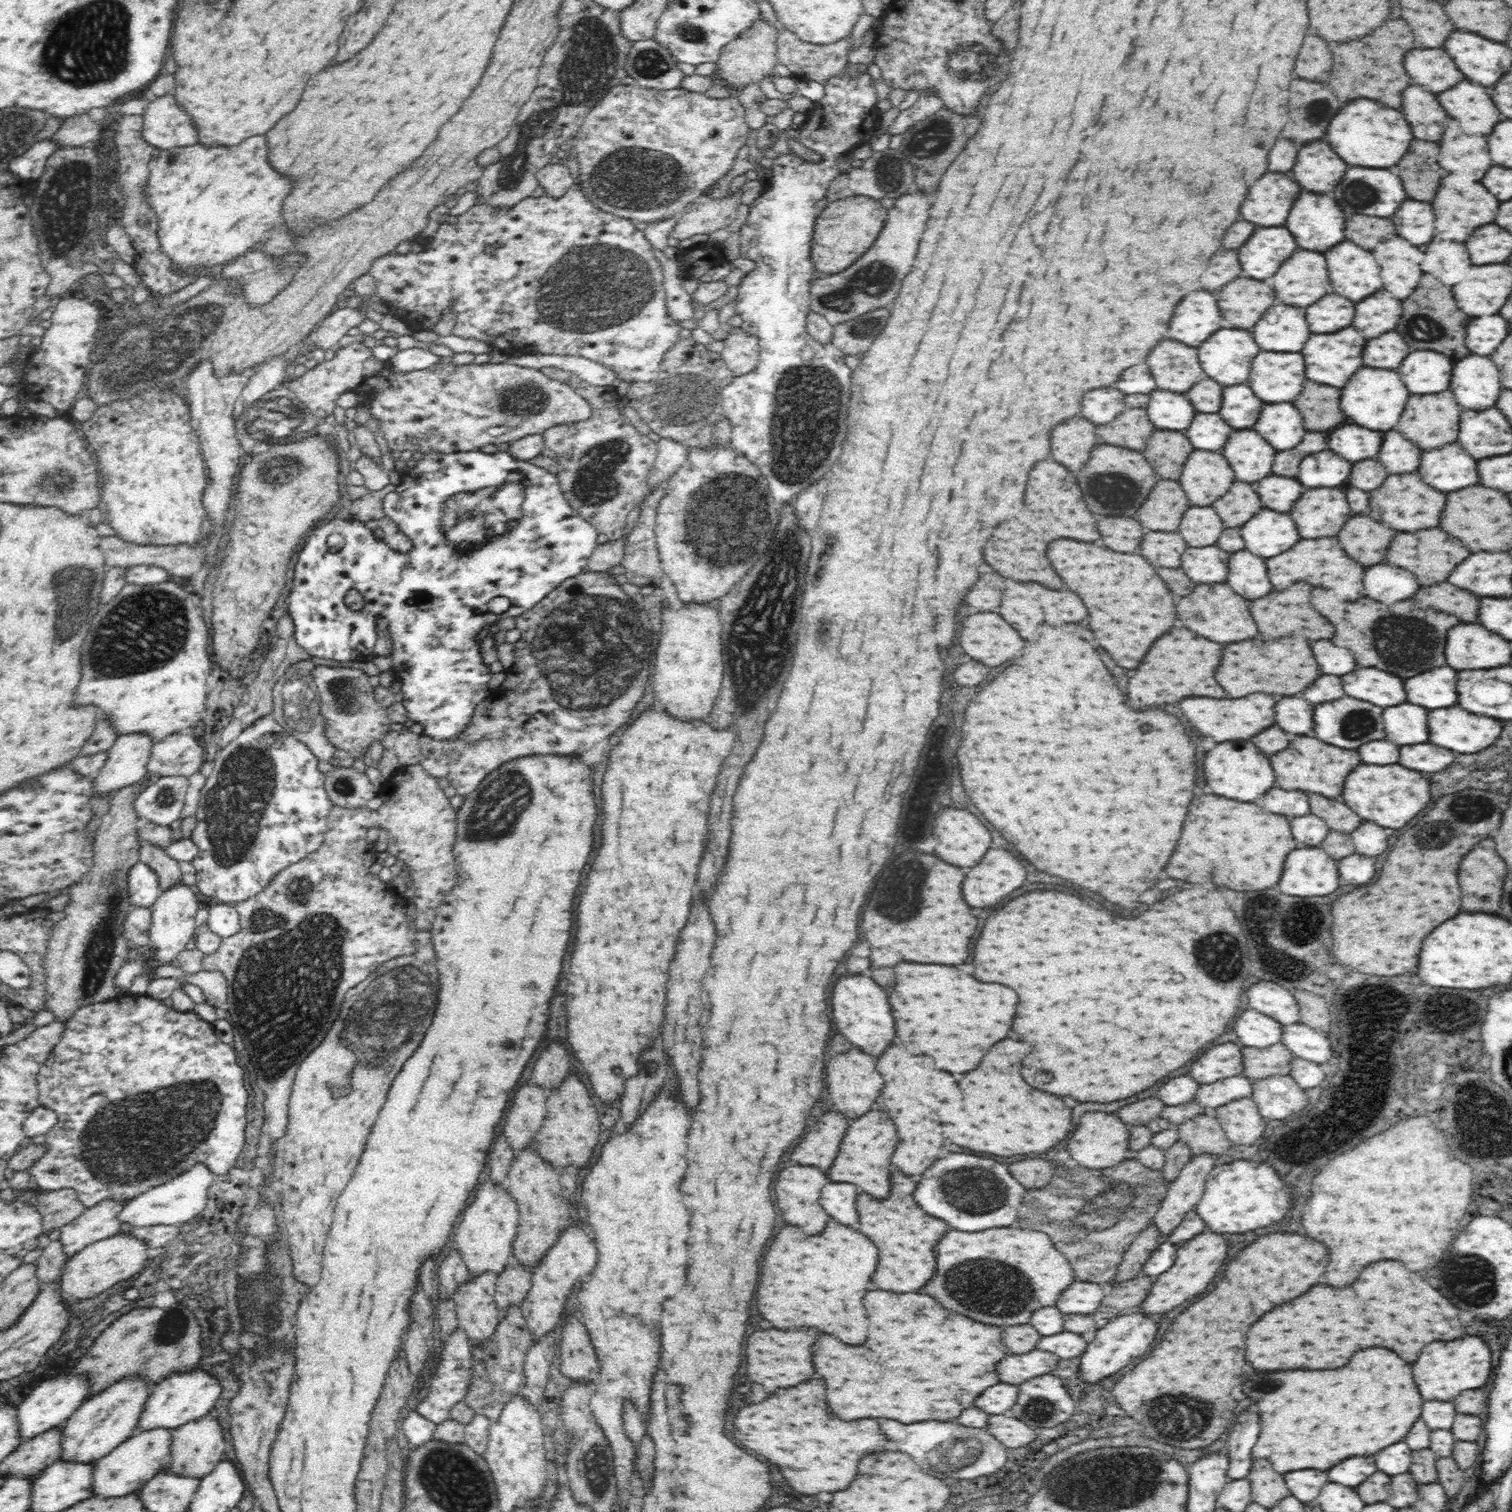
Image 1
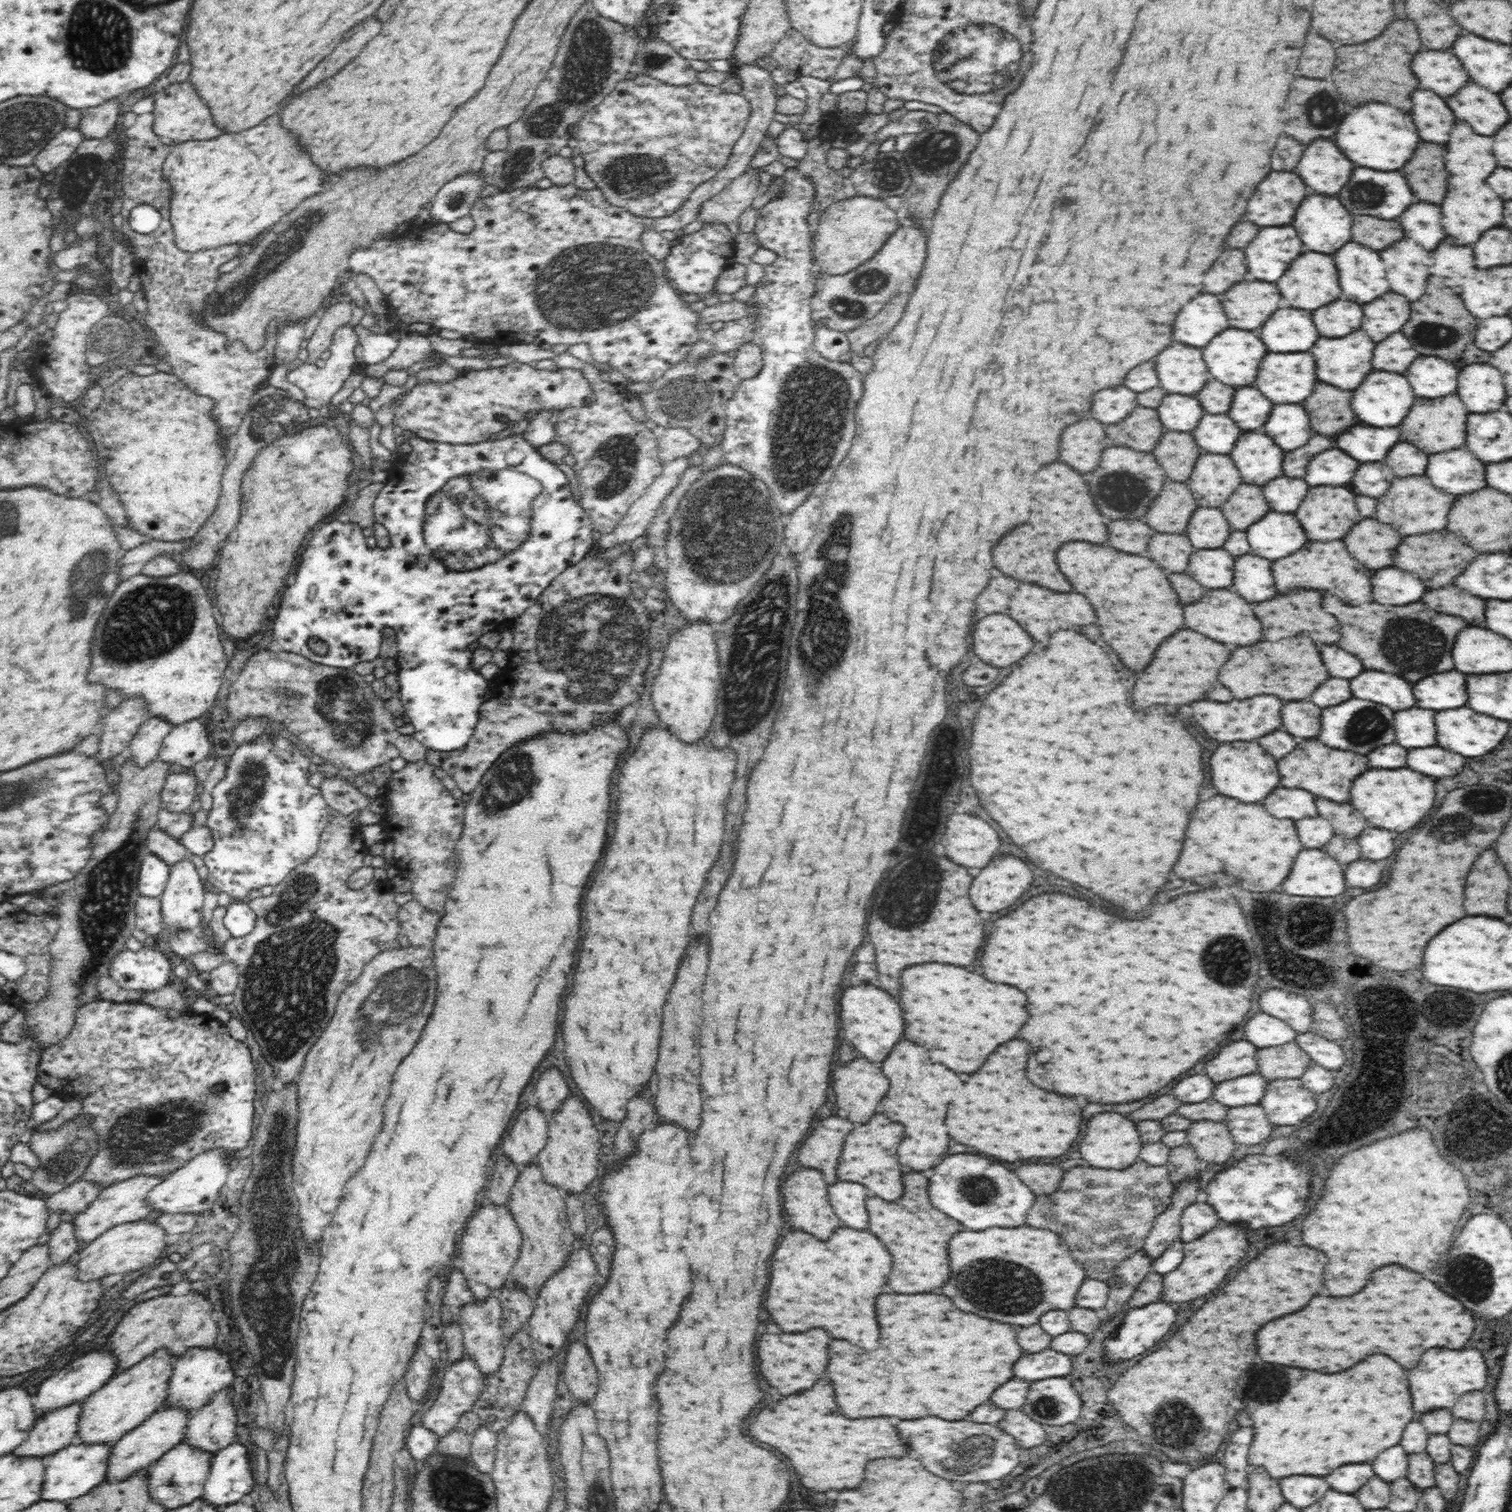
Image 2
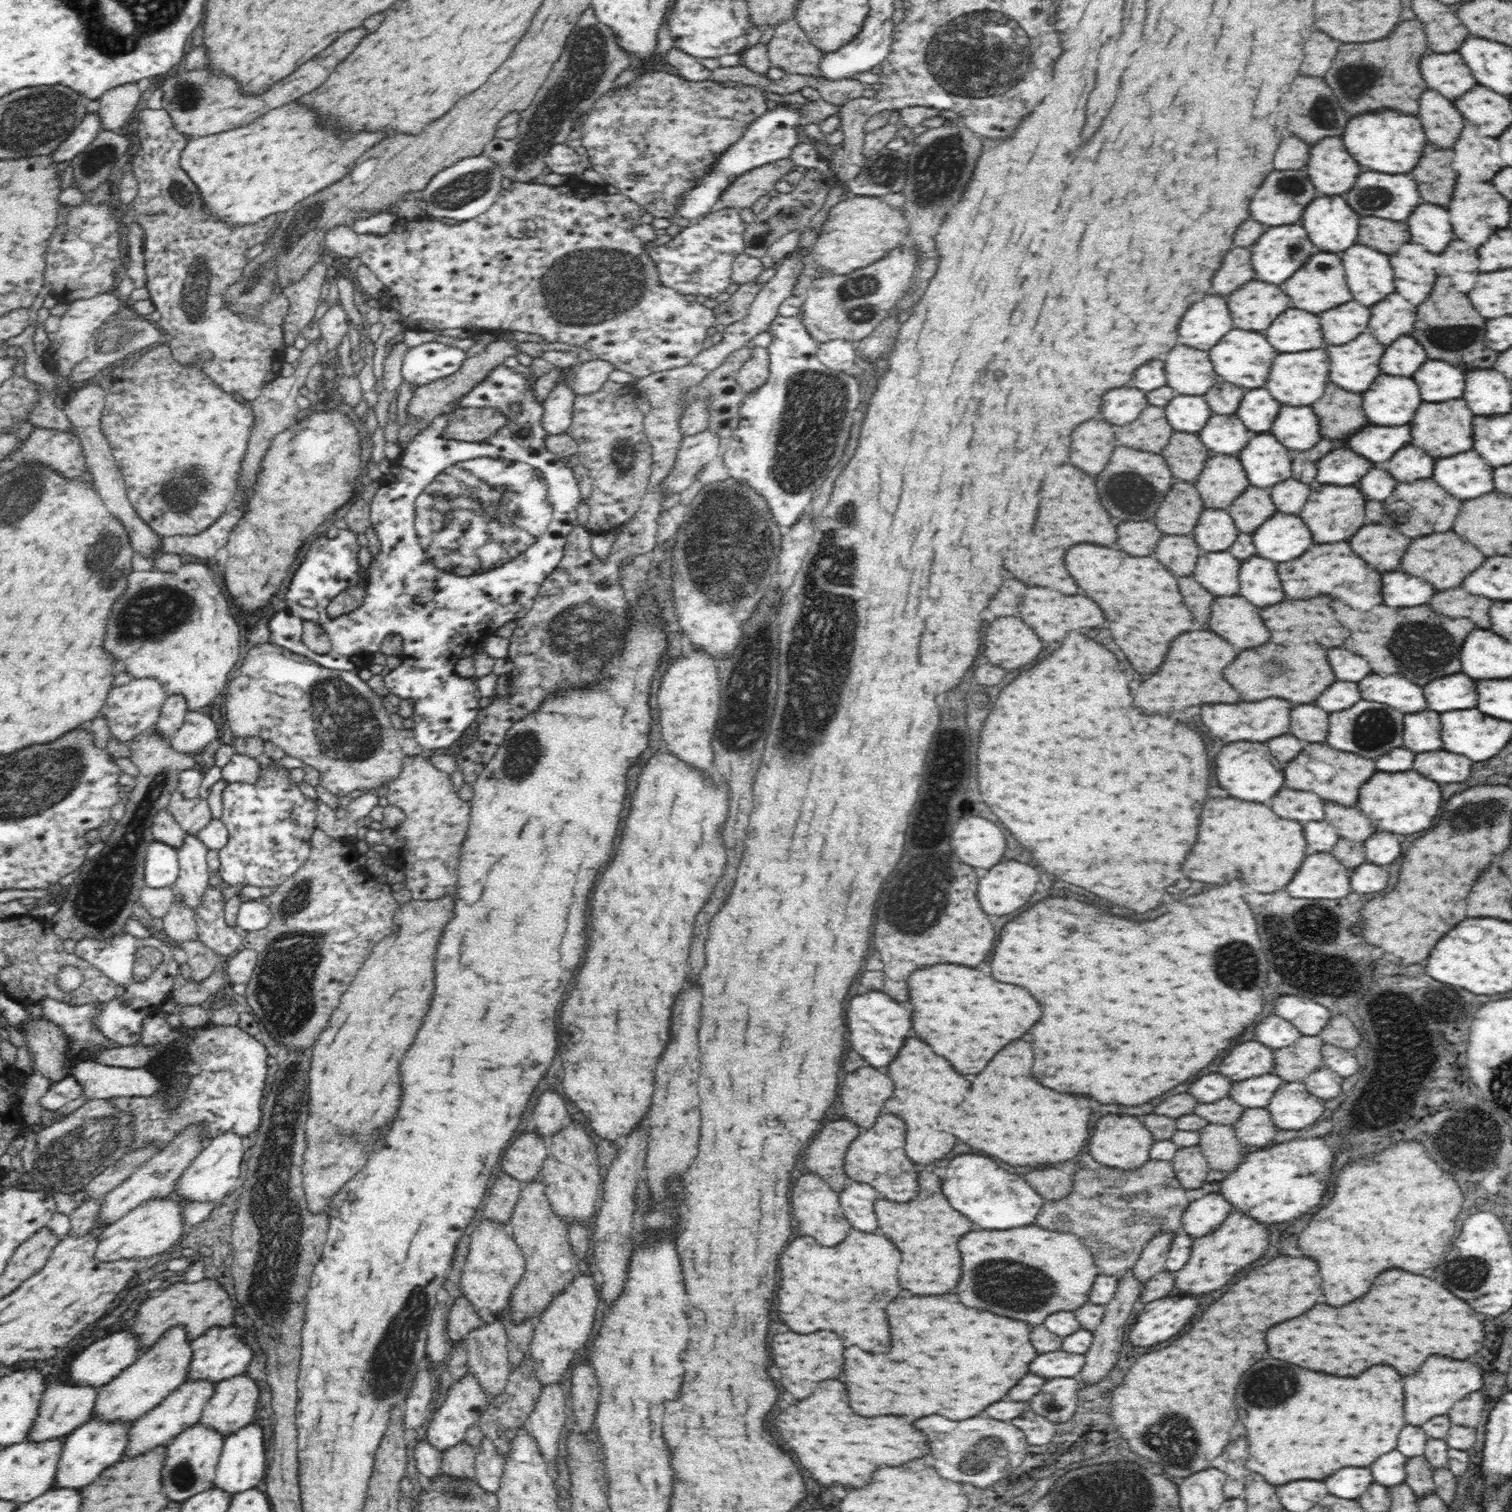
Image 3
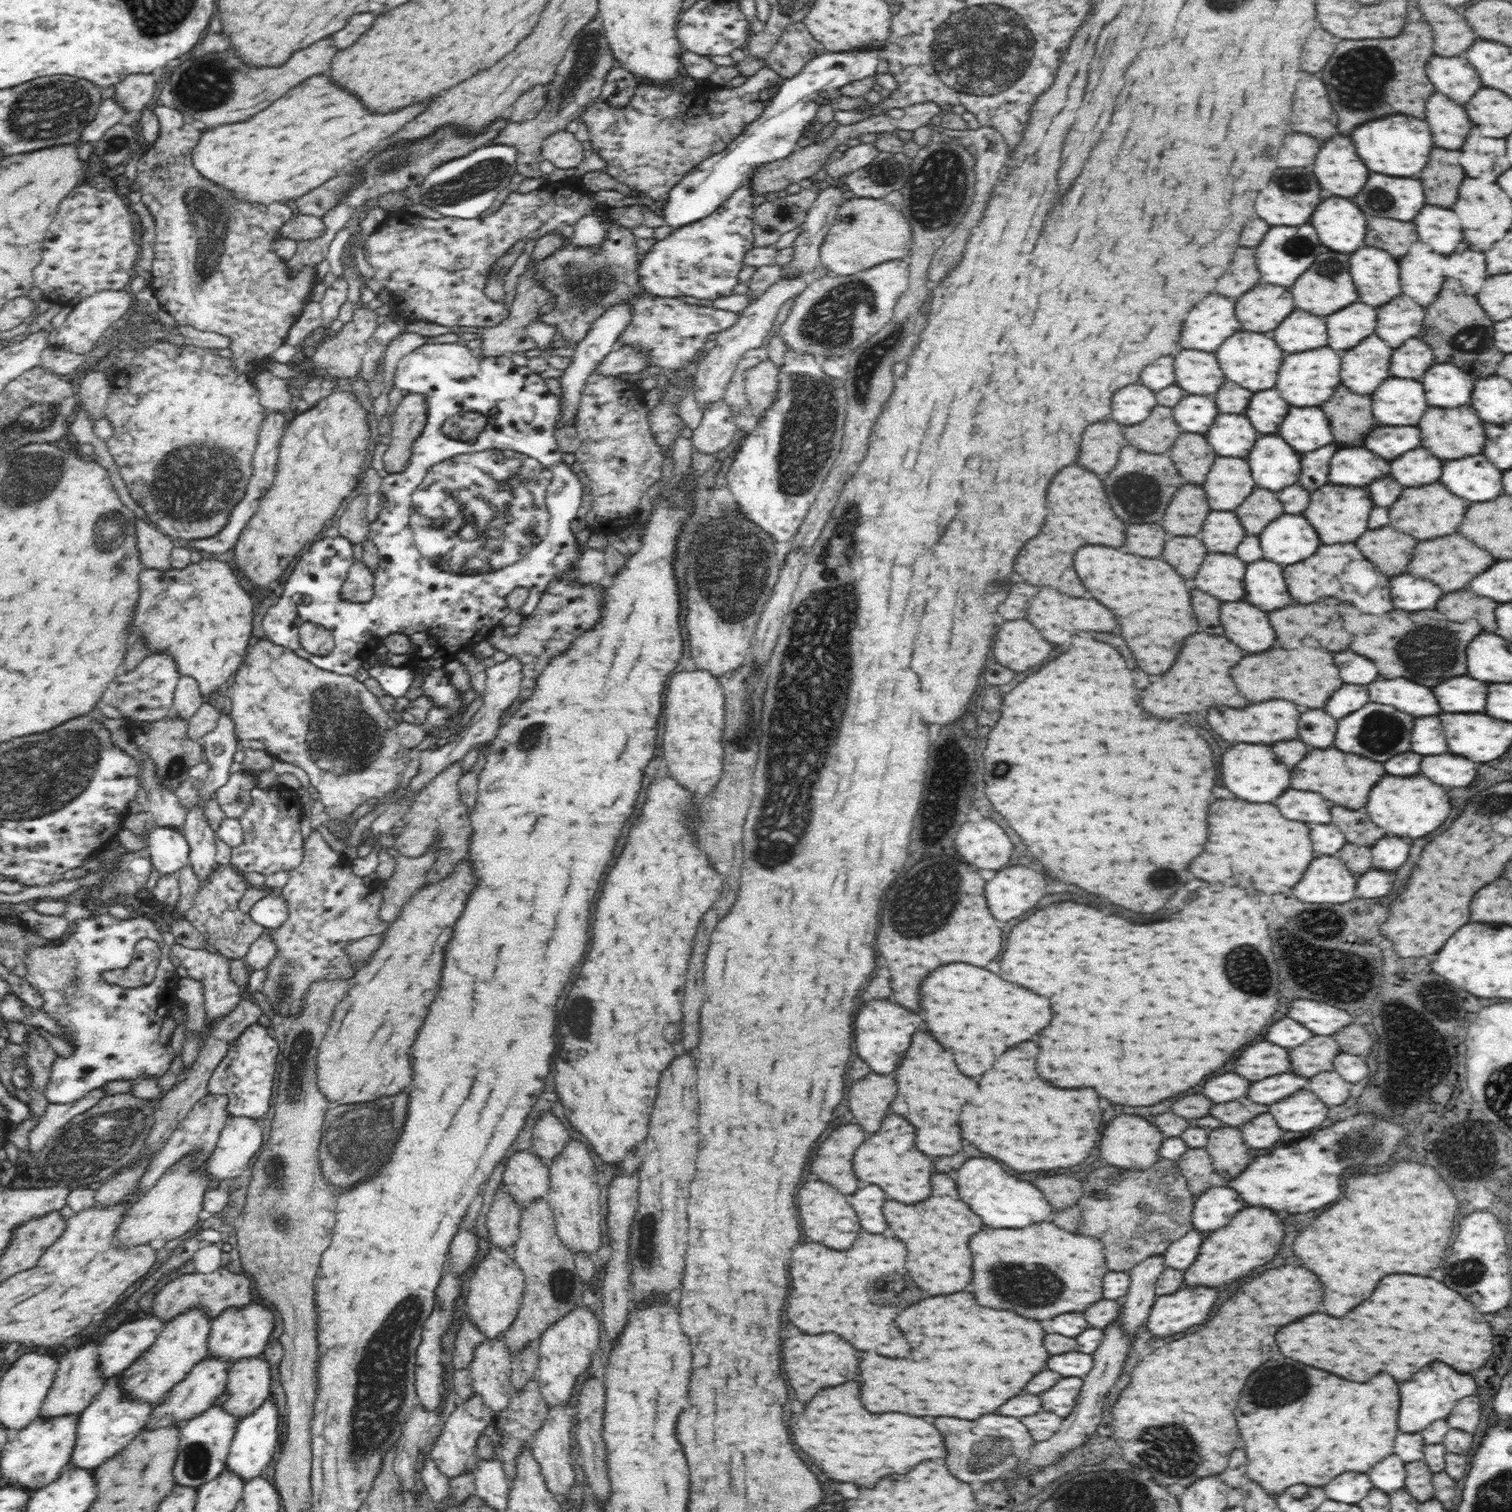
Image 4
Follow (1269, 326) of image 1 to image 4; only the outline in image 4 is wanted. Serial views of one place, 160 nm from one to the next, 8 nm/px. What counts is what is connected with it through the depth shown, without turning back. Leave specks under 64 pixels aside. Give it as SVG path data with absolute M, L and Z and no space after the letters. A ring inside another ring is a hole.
M1296 310L1274 332L1272 338L1284 352L1304 352L1326 346L1326 326L1320 316Z

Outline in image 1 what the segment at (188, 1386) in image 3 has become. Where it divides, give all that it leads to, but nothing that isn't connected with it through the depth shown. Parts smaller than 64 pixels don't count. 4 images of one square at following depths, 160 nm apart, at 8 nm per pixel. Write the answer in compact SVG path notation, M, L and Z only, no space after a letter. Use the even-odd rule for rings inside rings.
M165 1428L136 1432L129 1440L114 1448L110 1454L102 1456L100 1460L93 1463L94 1494L102 1498L116 1498L141 1490L148 1480L152 1480L166 1466L171 1441L171 1431Z

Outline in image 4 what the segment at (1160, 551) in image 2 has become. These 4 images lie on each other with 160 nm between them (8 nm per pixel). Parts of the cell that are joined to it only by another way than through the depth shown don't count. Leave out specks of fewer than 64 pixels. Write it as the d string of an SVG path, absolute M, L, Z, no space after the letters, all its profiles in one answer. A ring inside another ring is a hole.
M1196 537L1192 538L1172 538L1164 546L1162 560L1172 564L1172 568L1182 576L1182 578L1194 578L1196 570L1200 568L1204 556L1208 552L1204 544Z

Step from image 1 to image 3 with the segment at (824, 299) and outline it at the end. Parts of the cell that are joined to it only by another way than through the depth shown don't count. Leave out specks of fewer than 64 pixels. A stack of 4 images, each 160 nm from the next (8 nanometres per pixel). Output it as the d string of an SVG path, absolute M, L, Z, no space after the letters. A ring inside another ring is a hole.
M898 246L874 264L847 275L832 275L812 280L800 310L804 327L816 342L844 339L856 343L885 324L891 308L897 304L911 285L918 266L915 248Z

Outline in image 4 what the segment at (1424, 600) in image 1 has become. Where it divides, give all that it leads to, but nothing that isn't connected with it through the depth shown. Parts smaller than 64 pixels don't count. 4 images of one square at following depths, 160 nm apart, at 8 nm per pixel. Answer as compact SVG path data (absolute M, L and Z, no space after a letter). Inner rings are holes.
M1460 590L1460 592L1444 594L1438 600L1436 610L1442 612L1452 622L1466 622L1474 618L1480 622L1484 632L1496 632L1496 618L1494 618L1496 602L1484 600L1482 596L1476 596L1474 592Z

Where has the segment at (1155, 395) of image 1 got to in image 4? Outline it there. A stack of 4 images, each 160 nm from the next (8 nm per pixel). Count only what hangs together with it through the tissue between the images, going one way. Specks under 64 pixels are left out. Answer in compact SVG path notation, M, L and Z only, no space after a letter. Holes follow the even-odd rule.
M1186 395L1172 407L1177 426L1184 433L1204 434L1220 414L1211 396Z

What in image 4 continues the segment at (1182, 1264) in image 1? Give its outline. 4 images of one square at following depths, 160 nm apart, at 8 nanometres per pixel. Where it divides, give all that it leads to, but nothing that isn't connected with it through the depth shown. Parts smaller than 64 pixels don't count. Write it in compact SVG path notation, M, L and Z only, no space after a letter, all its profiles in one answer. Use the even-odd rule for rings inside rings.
M1246 1208L1236 1212L1232 1220L1222 1228L1204 1234L1198 1258L1183 1271L1184 1286L1208 1286L1216 1288L1220 1284L1238 1280L1250 1270L1270 1262L1284 1238L1284 1224L1278 1214L1268 1212L1266 1208Z

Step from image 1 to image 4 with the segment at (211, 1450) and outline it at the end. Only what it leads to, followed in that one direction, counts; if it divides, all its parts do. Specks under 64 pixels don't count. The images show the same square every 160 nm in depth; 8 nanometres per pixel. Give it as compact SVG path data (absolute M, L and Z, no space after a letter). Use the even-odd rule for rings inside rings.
M264 1355L252 1356L252 1358L242 1358L242 1360L234 1361L230 1366L225 1384L225 1394L227 1397L223 1402L224 1412L246 1418L250 1416L258 1406L264 1404L264 1400L270 1396L270 1363L264 1360Z

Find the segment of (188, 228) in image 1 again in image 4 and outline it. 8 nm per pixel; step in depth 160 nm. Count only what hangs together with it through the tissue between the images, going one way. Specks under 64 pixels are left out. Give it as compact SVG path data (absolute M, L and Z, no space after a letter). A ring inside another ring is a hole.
M314 76L312 80L306 80L304 84L292 88L288 96L282 96L280 100L276 100L276 104L268 106L264 112L252 116L252 120L222 124L216 128L203 130L200 140L193 148L192 162L204 178L234 192L234 197L238 201L270 206L276 203L293 205L303 195L308 195L308 192L328 183L331 178L354 167L352 164L358 158L376 148L390 134L398 132L406 122L416 118L420 112L424 112L426 104L430 102L408 106L392 114L370 114L352 94L330 84L328 76Z

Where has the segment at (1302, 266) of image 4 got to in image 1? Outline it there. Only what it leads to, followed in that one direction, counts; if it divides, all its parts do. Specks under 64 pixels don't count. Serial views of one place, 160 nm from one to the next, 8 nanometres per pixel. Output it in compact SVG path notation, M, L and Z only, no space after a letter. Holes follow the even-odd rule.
M1256 228L1238 254L1242 272L1246 278L1266 280L1294 250L1296 240L1286 228Z

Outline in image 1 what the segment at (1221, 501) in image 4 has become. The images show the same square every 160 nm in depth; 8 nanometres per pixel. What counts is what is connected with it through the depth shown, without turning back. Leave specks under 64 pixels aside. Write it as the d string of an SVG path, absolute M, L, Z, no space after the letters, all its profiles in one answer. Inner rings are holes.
M1194 449L1178 479L1192 507L1210 506L1232 486L1235 474L1228 460L1217 451Z

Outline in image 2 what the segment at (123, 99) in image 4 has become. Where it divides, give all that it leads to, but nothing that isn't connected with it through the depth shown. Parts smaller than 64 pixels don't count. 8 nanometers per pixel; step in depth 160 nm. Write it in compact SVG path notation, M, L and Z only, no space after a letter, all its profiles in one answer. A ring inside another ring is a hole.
M112 98L100 106L81 110L77 129L83 134L84 139L108 139L112 131L120 129L119 122L122 121L120 101L119 98Z

